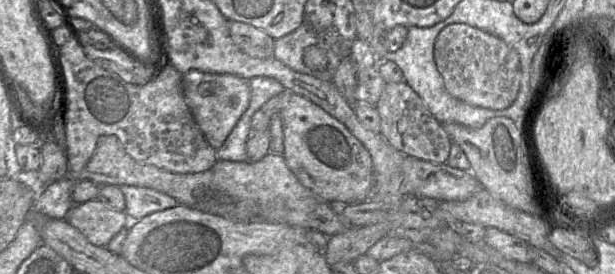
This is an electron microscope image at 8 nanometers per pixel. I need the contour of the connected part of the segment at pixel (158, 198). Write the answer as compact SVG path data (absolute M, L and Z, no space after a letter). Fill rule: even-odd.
M123 185L120 187L125 196L125 226L128 231L142 218L178 205L178 202L159 191L146 187Z

